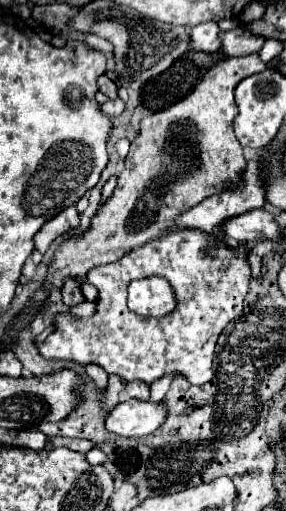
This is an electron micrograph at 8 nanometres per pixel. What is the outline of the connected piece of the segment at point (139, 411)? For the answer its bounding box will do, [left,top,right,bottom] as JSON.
[107,399,167,437]

